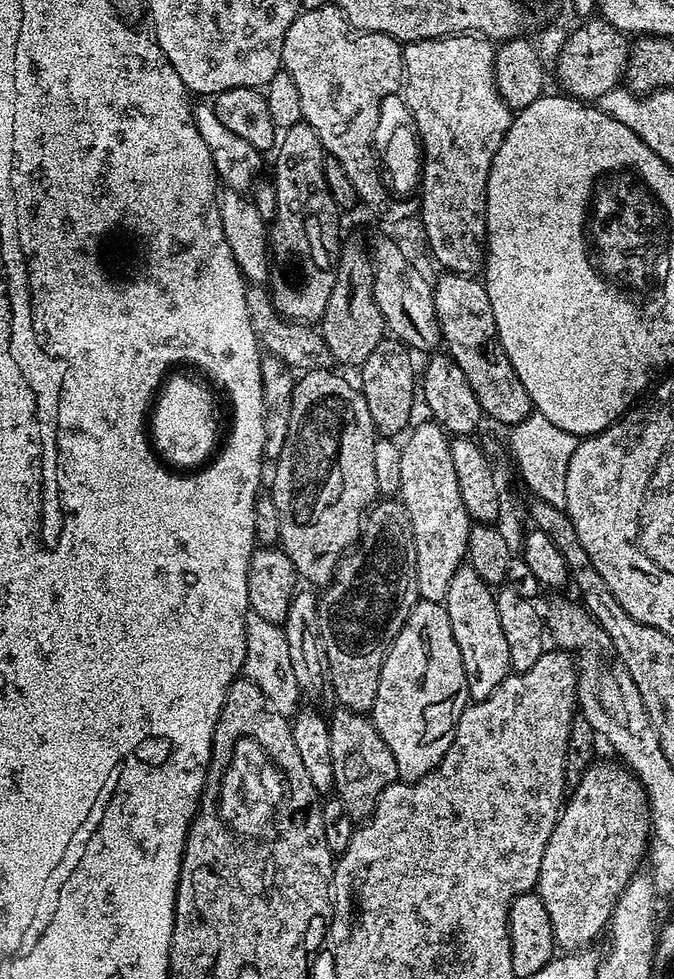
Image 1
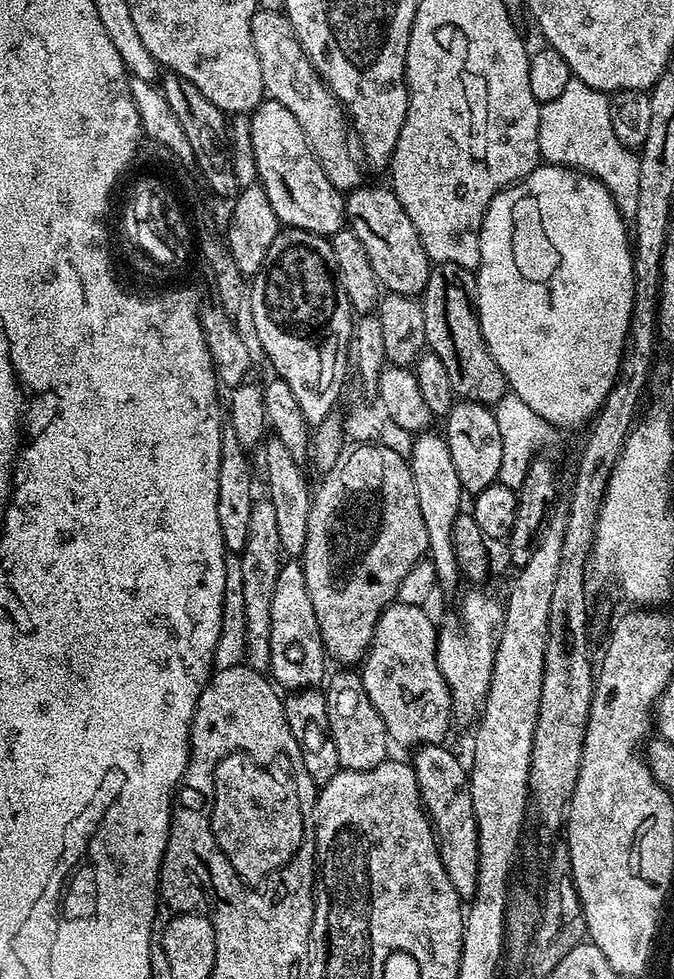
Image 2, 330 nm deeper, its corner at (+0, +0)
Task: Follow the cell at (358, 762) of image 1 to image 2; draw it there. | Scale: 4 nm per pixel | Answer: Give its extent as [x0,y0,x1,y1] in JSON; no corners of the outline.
[326,670,390,770]

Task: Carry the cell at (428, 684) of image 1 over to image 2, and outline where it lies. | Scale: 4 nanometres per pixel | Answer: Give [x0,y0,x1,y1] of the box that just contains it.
[360,602,453,750]

